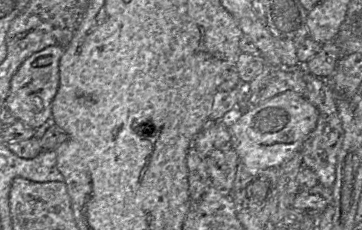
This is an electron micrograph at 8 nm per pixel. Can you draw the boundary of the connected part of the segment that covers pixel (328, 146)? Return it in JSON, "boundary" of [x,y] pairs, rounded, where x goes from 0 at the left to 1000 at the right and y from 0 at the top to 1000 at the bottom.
{"boundary":[[[848,309],[840,330],[851,370],[840,426],[876,470],[878,517],[870,557],[848,591],[829,643],[834,722],[851,726],[873,752],[878,796],[895,813],[917,817],[928,778],[931,674],[948,613],[948,561],[931,478],[931,404],[912,357],[867,335]]]}

